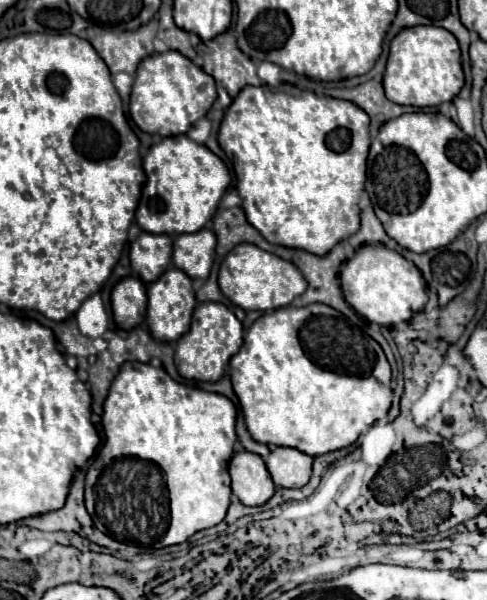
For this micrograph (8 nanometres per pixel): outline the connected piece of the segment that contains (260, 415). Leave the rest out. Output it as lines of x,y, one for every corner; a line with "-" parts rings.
323,303
307,307
289,305
259,317
249,327
237,355
233,355
229,375
245,415
245,425
255,441
295,447
311,457
353,445
369,425
387,415
393,397
391,367
381,345
351,327
337,309

